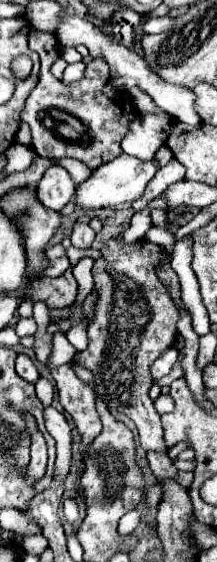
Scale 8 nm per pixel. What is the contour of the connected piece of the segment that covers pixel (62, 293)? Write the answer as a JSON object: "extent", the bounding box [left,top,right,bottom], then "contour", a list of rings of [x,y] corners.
{"extent":[27,266,77,309],"contour":[[[70,266],[59,279],[35,279],[27,285],[27,299],[37,303],[43,301],[47,309],[57,309],[71,305],[77,297],[77,281]]]}

